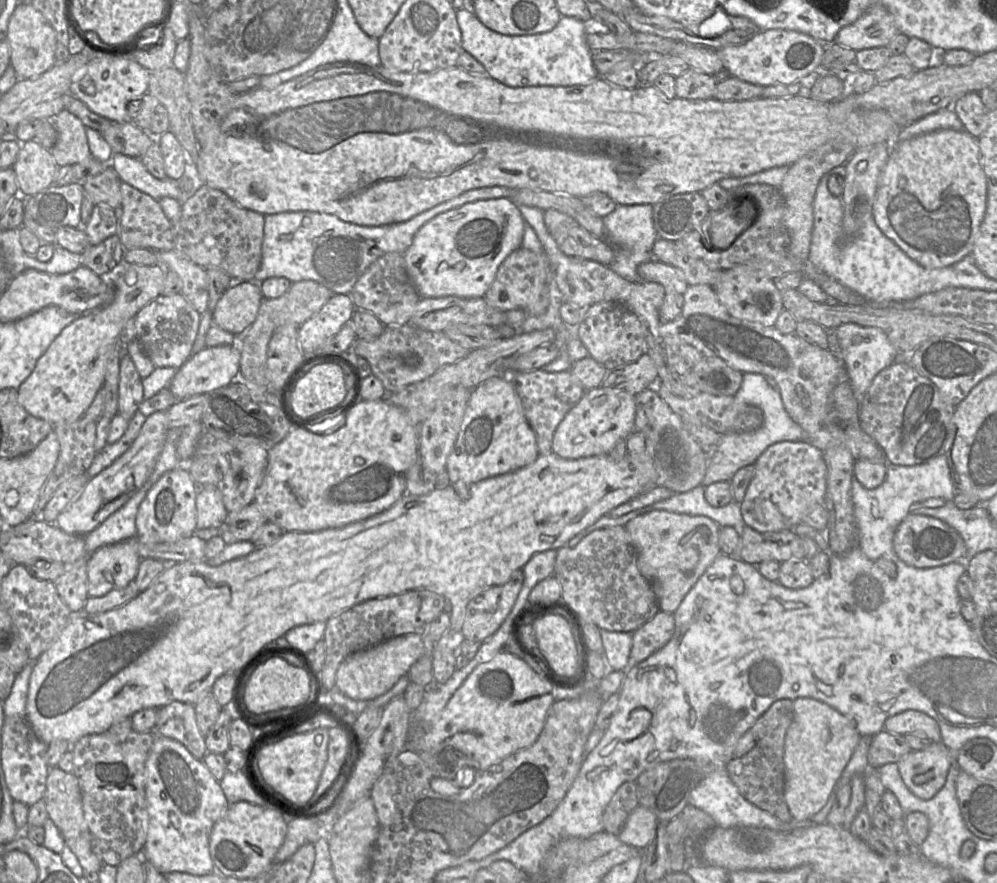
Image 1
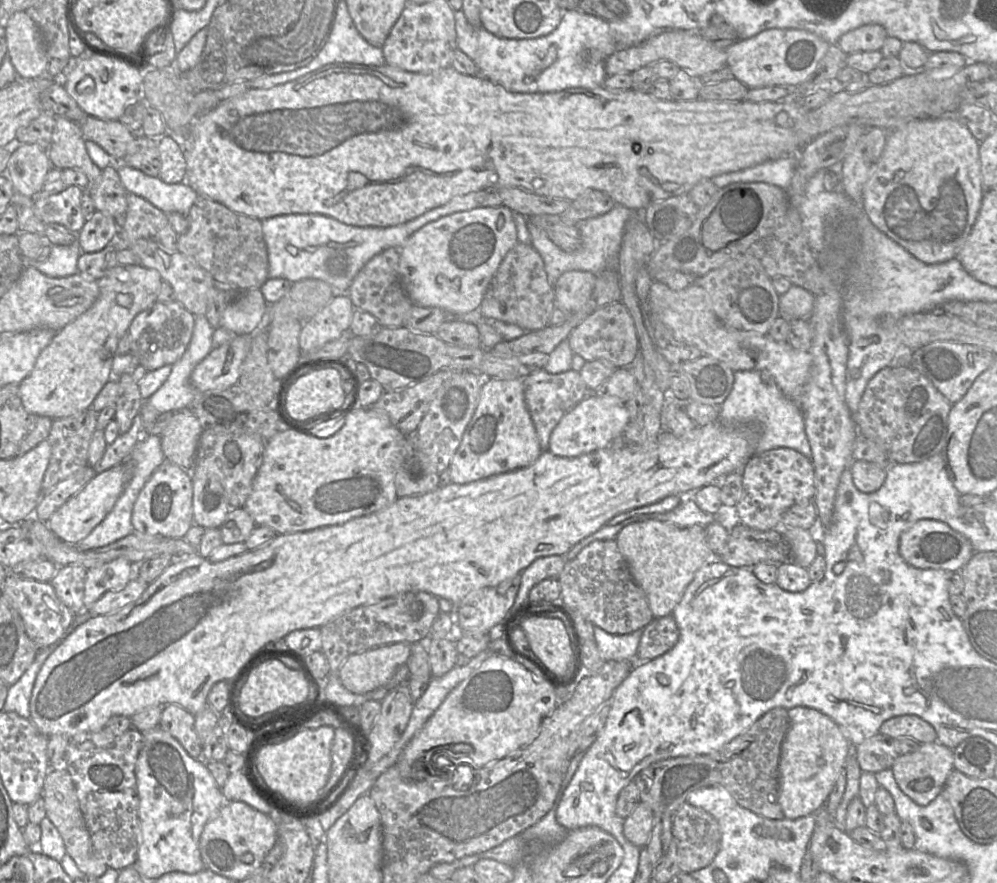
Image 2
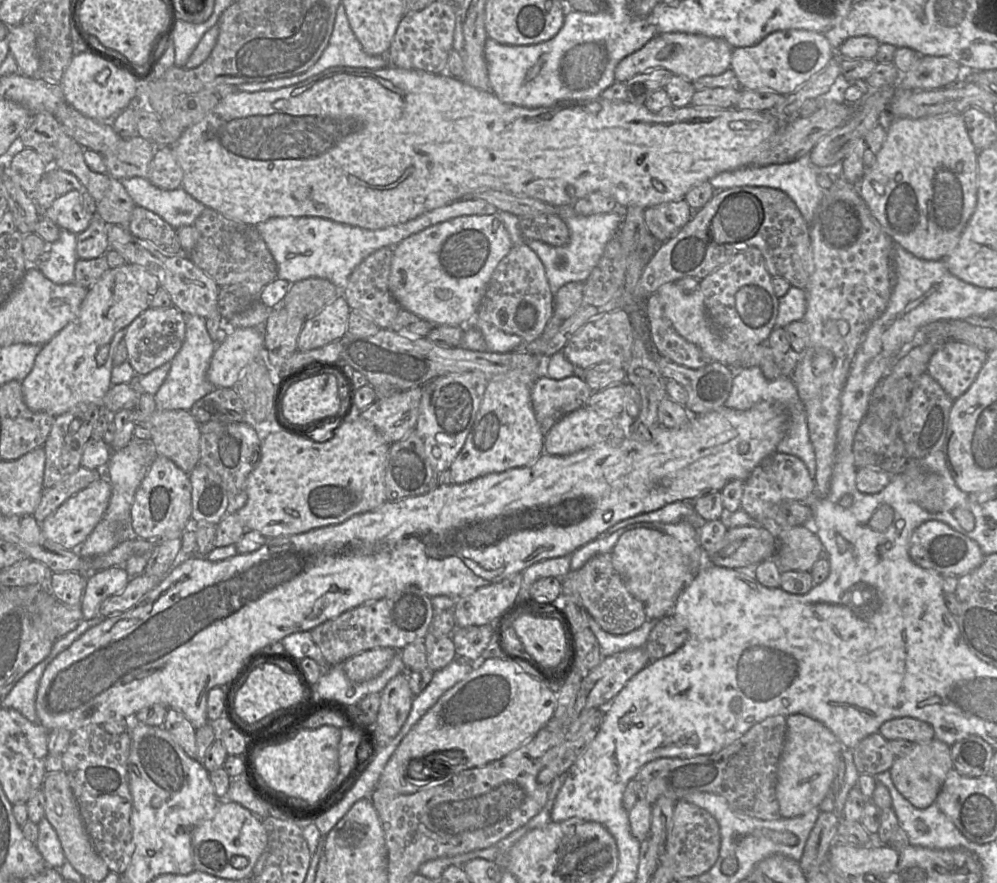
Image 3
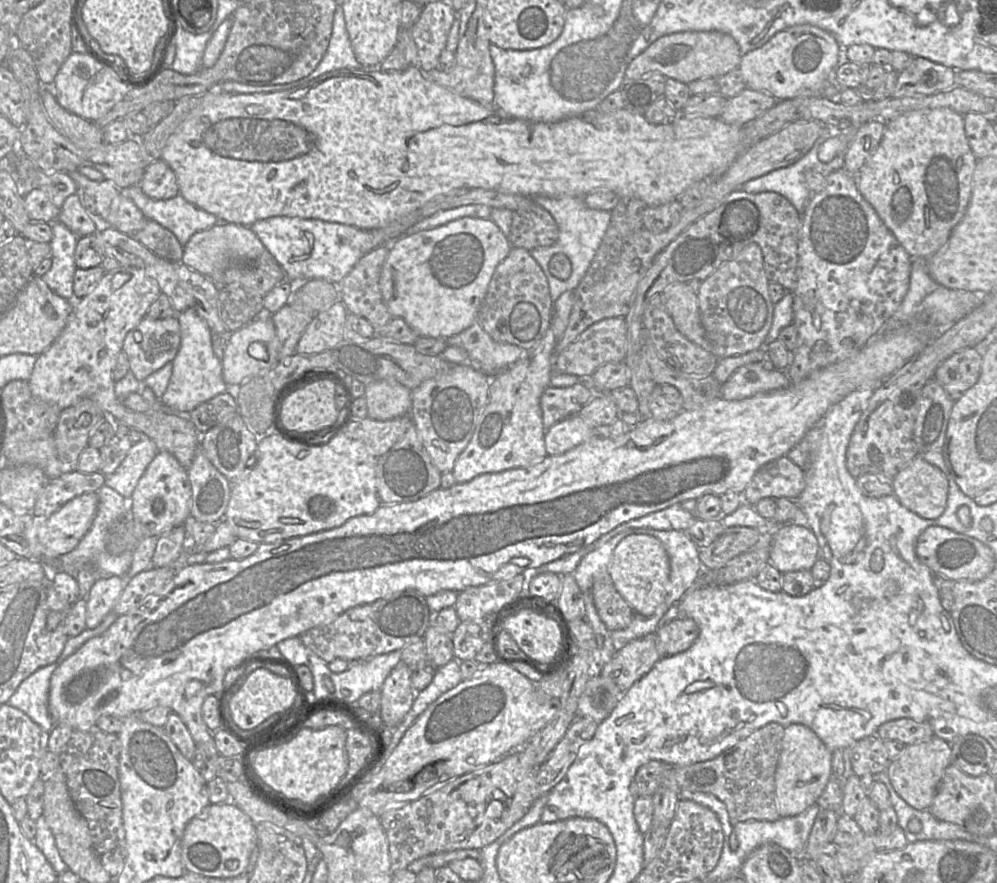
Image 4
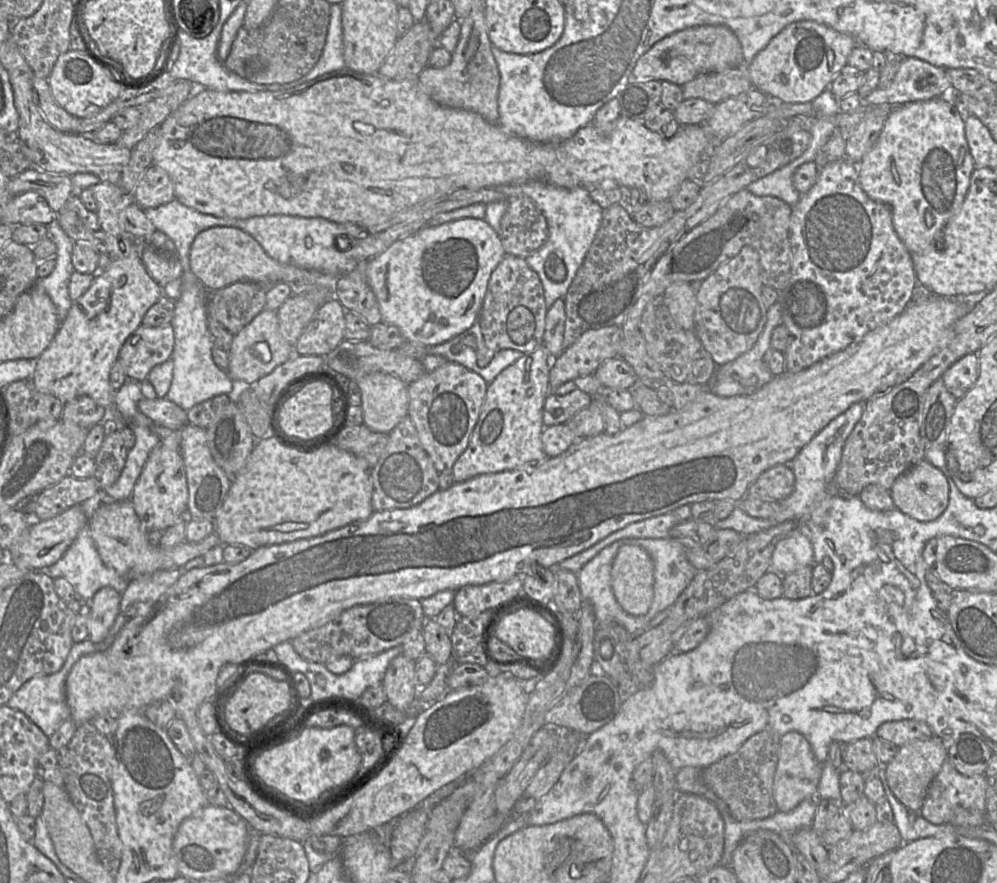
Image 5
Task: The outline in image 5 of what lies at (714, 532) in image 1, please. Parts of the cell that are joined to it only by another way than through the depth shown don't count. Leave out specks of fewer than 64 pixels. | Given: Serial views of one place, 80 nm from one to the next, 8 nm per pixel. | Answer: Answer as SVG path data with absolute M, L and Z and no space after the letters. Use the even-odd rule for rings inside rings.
M638 545L621 546L612 563L611 586L627 613L645 615L654 598L654 562L648 552Z

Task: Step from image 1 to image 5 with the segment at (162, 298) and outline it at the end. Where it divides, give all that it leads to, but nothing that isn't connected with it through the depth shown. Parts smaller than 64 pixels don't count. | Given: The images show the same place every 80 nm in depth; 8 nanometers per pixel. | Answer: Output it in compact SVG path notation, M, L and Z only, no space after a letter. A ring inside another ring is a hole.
M171 323L159 327L140 325L123 344L118 359L128 378L142 383L155 366L171 358L174 343Z

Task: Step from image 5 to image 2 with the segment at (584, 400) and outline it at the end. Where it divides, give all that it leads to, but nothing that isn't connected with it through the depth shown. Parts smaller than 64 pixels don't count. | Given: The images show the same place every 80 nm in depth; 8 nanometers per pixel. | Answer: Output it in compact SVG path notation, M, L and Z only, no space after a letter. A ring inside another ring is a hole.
M544 369L537 370L523 378L524 396L527 408L534 423L542 451L548 451L550 435L562 419L588 394L587 385L580 377L579 372L570 369L559 374L550 374Z

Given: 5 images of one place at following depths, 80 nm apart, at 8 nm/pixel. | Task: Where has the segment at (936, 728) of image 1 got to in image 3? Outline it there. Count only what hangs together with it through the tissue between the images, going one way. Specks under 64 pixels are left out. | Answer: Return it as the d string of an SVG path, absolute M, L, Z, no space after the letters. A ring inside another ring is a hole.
M911 717L886 721L878 732L888 741L903 739L918 744L935 739L935 732L930 724Z

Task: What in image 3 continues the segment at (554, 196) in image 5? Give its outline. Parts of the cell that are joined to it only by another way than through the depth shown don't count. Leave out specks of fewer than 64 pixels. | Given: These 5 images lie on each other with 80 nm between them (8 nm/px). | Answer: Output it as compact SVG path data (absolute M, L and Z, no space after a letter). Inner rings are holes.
M559 206L557 215L566 223L570 232L570 239L566 245L554 247L537 240L524 242L522 237L523 243L528 244L543 264L553 295L566 283L584 282L587 279L601 258L607 242L618 234L624 211L618 208L609 213L582 216L574 213L571 206Z

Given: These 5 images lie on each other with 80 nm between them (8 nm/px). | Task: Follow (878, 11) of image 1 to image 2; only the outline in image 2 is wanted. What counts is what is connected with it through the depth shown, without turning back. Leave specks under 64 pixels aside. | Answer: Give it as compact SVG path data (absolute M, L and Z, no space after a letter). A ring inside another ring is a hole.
M867 24L843 34L837 45L846 54L878 51L882 48L888 34L879 24Z

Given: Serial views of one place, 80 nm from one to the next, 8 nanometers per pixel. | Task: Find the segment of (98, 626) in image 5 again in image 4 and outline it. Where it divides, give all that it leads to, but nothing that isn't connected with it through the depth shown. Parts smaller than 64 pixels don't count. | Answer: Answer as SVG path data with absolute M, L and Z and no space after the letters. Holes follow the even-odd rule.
M111 576L98 579L86 599L86 628L96 628L112 611L125 588L125 577Z

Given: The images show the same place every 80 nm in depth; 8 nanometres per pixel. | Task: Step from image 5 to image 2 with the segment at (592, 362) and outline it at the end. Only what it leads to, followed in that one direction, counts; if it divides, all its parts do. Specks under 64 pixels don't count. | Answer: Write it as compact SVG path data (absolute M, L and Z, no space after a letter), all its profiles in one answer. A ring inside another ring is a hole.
M622 302L601 307L586 317L567 338L573 354L580 355L586 362L600 360L615 368L630 366L639 354L639 340L633 318Z

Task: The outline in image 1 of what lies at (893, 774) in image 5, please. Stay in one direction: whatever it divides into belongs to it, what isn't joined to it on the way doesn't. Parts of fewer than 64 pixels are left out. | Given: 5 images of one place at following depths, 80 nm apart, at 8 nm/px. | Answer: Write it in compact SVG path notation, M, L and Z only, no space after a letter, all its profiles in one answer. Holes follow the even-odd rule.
M941 742L932 743L921 751L912 751L897 763L900 776L906 787L918 798L929 800L944 786L949 769L954 760L953 753L948 750Z

